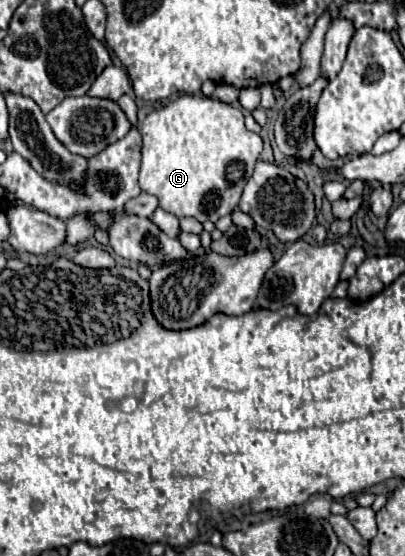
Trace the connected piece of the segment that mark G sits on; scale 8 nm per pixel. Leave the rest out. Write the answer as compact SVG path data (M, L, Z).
M185 94L175 102L153 110L145 116L141 124L141 170L139 186L147 194L159 198L159 206L177 218L197 218L199 222L217 222L219 218L231 214L241 198L245 182L253 174L255 160L261 154L261 138L249 132L243 124L243 112L211 96Z

